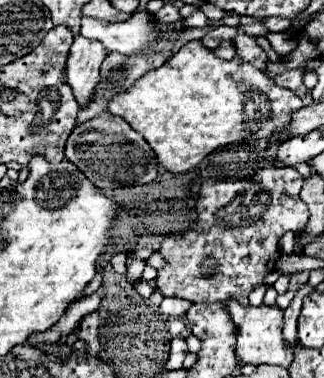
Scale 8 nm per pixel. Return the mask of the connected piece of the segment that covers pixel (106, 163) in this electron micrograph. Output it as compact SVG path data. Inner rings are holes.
M104 111L78 125L66 141L66 159L72 161L98 189L144 185L156 179L158 161L150 145L122 117Z

